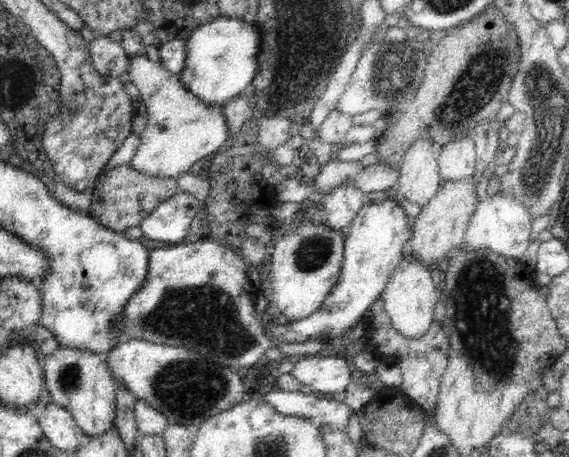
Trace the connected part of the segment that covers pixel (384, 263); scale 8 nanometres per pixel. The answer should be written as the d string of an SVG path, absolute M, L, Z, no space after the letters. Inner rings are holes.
M391 199L365 203L350 223L350 231L345 237L341 276L322 307L312 315L286 325L276 325L271 320L264 322L265 333L273 335L279 342L304 343L341 336L350 327L364 322L364 313L382 297L392 272L403 257L405 243L412 235L406 215L400 204Z

